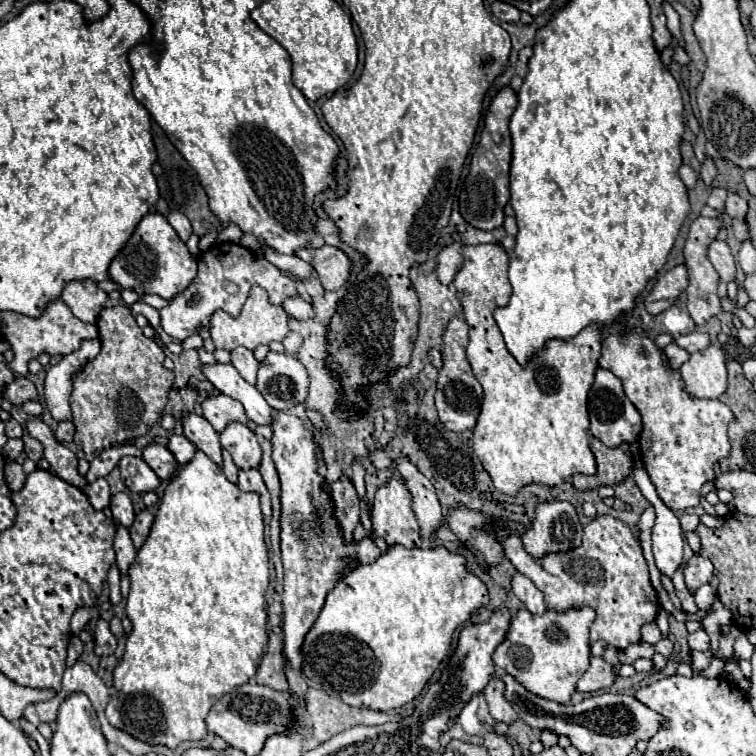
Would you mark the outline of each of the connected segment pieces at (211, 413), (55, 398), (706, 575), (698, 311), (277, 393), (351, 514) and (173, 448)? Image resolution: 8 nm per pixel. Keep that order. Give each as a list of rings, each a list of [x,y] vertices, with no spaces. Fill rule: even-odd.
[[[226,394],[206,398],[202,402],[202,410],[204,410],[204,418],[214,426],[216,432],[222,432],[230,422],[240,422],[240,424],[248,422],[248,416],[244,414],[244,406]]]
[[[84,340],[80,348],[66,354],[58,364],[48,366],[44,380],[44,398],[54,420],[72,420],[70,394],[74,376],[100,352],[98,340]]]
[[[694,554],[688,560],[688,568],[684,570],[686,576],[686,588],[694,594],[702,584],[708,584],[712,578],[712,562],[708,558],[702,558]]]
[[[698,216],[692,224],[690,224],[690,234],[688,234],[688,240],[686,240],[686,248],[684,248],[684,256],[686,256],[686,266],[690,270],[690,284],[686,288],[686,308],[692,316],[692,320],[702,326],[706,324],[712,316],[720,314],[722,308],[720,308],[720,298],[716,294],[716,286],[718,286],[718,280],[720,276],[716,274],[714,266],[708,262],[708,244],[712,240],[716,240],[716,234],[718,234],[718,228],[722,226],[722,220],[718,218],[704,218],[704,216]]]
[[[268,352],[258,370],[256,388],[274,410],[290,410],[308,396],[306,368],[290,354]]]
[[[342,476],[336,482],[332,482],[330,484],[330,496],[336,504],[334,514],[336,514],[336,518],[342,526],[344,538],[352,540],[354,526],[358,524],[358,518],[360,518],[360,498],[356,494],[356,488],[354,488],[352,480]]]
[[[172,434],[170,436],[170,442],[168,442],[168,450],[176,456],[176,460],[184,466],[192,460],[192,454],[196,452],[196,446],[192,446],[192,442],[186,438],[186,436],[178,436],[178,434]]]

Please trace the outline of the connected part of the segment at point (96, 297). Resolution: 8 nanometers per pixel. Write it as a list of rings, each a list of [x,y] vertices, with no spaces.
[[[74,280],[68,282],[64,292],[62,292],[62,302],[72,310],[72,314],[84,322],[96,324],[94,320],[98,318],[98,312],[104,308],[108,294],[98,288],[96,282],[92,280]]]

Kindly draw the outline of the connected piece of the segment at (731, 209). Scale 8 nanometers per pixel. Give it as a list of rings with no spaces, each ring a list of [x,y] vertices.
[[[730,194],[728,198],[726,198],[726,214],[730,216],[730,218],[744,218],[746,216],[746,202],[740,198],[740,196],[736,196],[736,194]]]

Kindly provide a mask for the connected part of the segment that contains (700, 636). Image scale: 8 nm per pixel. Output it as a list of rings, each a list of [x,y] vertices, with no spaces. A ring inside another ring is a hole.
[[[696,630],[696,632],[688,634],[688,646],[692,650],[700,650],[700,652],[710,650],[710,638],[708,638],[708,634],[704,630]]]

